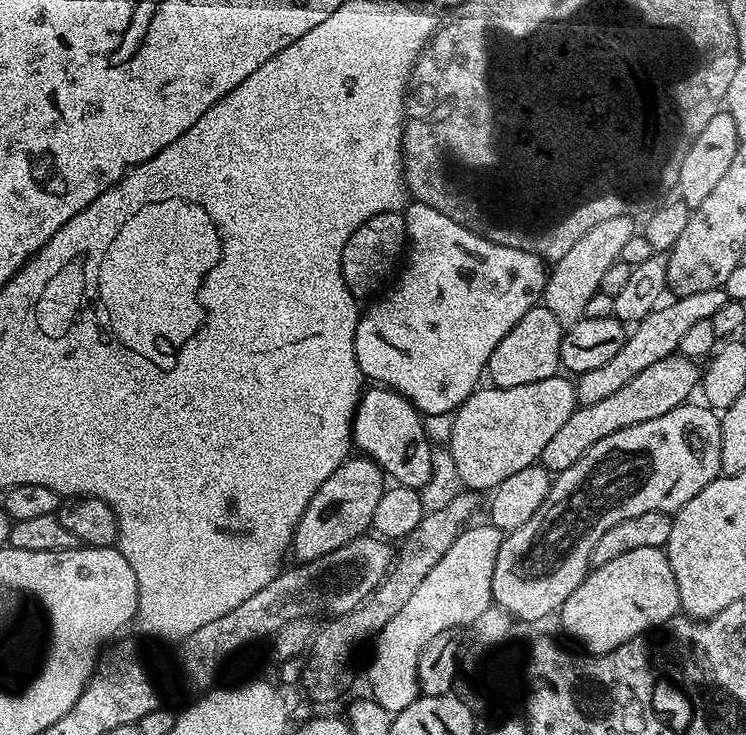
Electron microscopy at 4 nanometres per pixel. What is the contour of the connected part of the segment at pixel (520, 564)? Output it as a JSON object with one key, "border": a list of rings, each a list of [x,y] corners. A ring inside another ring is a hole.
{"border":[[[692,403],[679,404],[674,410],[670,410],[670,414],[662,414],[662,418],[650,418],[650,422],[638,422],[638,426],[626,426],[626,430],[618,430],[614,434],[602,438],[602,442],[594,442],[594,446],[590,446],[590,450],[586,450],[586,454],[582,454],[582,458],[578,458],[578,462],[574,462],[574,466],[555,473],[550,486],[550,494],[546,494],[546,502],[542,502],[542,506],[538,506],[534,518],[530,518],[530,522],[526,522],[526,526],[518,526],[518,530],[507,533],[498,550],[498,562],[494,562],[494,582],[492,583],[492,599],[496,606],[505,608],[511,616],[515,616],[521,622],[544,620],[551,612],[552,615],[559,613],[560,607],[566,602],[566,598],[570,598],[570,594],[574,594],[574,590],[578,590],[578,586],[588,575],[590,554],[594,550],[594,545],[598,543],[598,538],[602,538],[602,534],[606,534],[606,530],[610,530],[610,526],[618,526],[618,522],[626,522],[626,518],[638,518],[638,514],[646,514],[647,512],[675,514],[679,508],[686,506],[686,502],[690,502],[690,498],[694,498],[694,494],[698,494],[698,490],[702,490],[711,480],[721,475],[721,417],[703,403]]]}

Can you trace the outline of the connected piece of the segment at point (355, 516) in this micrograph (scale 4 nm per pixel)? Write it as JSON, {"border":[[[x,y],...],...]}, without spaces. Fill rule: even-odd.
{"border":[[[363,454],[345,460],[322,486],[318,486],[318,494],[310,498],[310,506],[306,506],[292,535],[291,555],[296,555],[295,559],[300,562],[322,558],[365,535],[371,529],[374,510],[385,487],[385,474],[373,460]]]}

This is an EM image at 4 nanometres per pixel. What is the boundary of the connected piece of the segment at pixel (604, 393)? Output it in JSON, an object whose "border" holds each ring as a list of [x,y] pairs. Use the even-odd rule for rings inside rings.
{"border":[[[715,288],[701,290],[699,294],[677,296],[669,299],[669,304],[661,303],[625,335],[622,350],[618,350],[618,354],[614,354],[614,358],[610,358],[606,366],[586,370],[575,377],[577,405],[602,402],[602,398],[607,398],[608,395],[615,394],[620,387],[626,386],[630,378],[642,374],[646,366],[654,366],[654,362],[662,362],[662,358],[673,355],[679,349],[686,330],[690,330],[690,326],[695,326],[698,322],[711,320],[721,306],[726,306],[728,300],[723,288]]]}

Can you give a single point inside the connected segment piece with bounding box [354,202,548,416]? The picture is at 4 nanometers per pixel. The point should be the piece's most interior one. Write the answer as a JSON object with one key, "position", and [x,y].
{"position":[459,294]}

